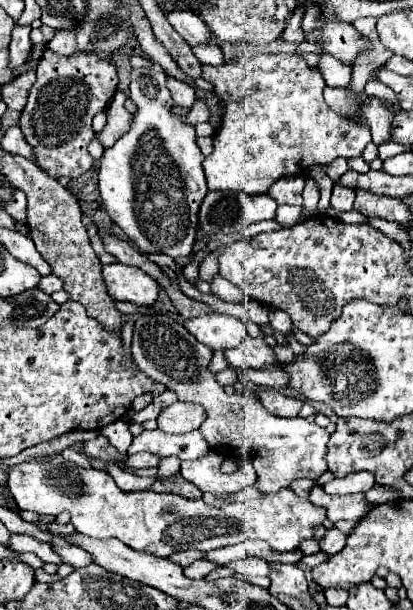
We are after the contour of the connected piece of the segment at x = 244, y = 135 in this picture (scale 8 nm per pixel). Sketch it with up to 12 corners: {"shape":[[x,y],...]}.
{"shape":[[296,54],[202,66],[226,110],[208,190],[264,194],[360,156]]}

